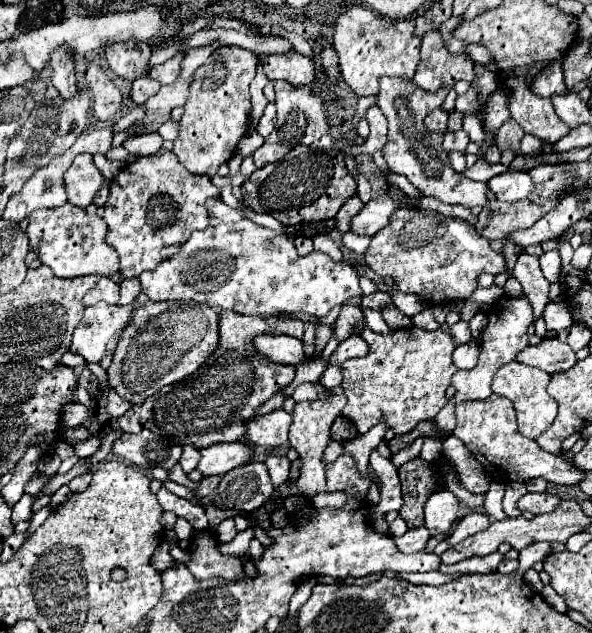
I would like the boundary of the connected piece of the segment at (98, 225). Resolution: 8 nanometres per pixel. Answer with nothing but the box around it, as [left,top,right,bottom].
[27,203,119,277]

